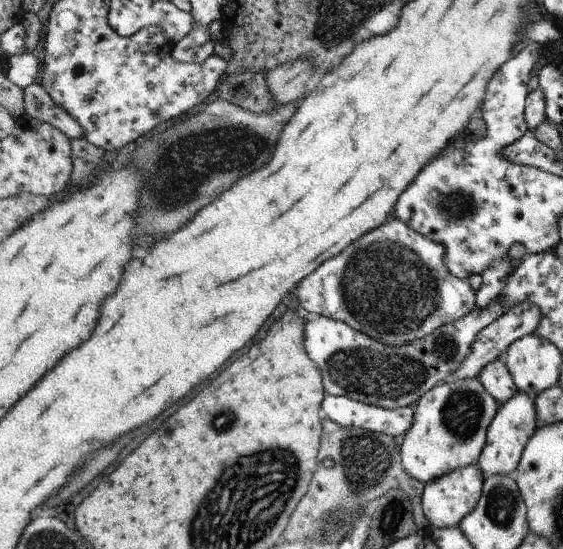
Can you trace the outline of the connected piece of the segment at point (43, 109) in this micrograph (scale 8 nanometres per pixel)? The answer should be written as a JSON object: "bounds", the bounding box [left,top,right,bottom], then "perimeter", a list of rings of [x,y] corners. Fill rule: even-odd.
{"bounds":[24,83,86,140],"perimeter":[[[42,83],[33,84],[24,90],[26,92],[26,116],[35,123],[50,123],[60,127],[64,134],[74,140],[86,135],[84,126],[56,100],[50,96],[50,92],[44,88]]]}

